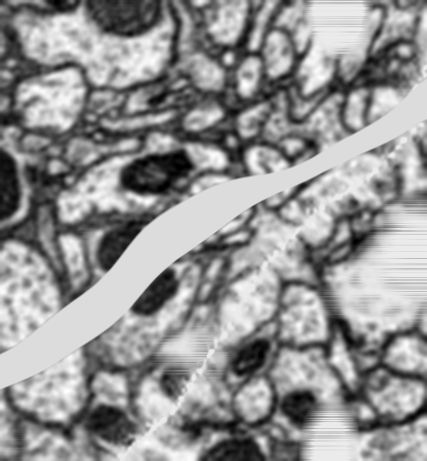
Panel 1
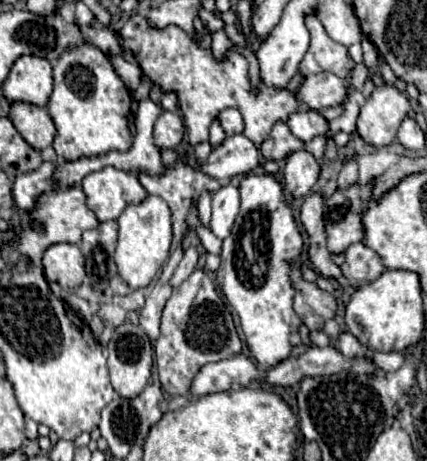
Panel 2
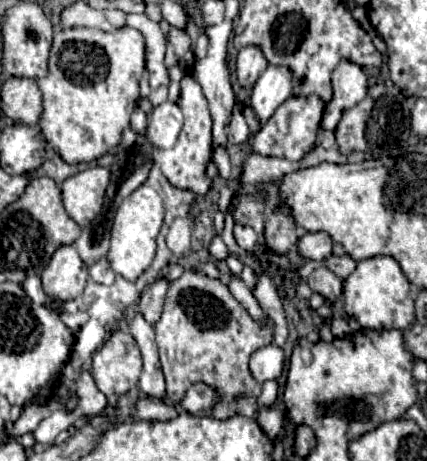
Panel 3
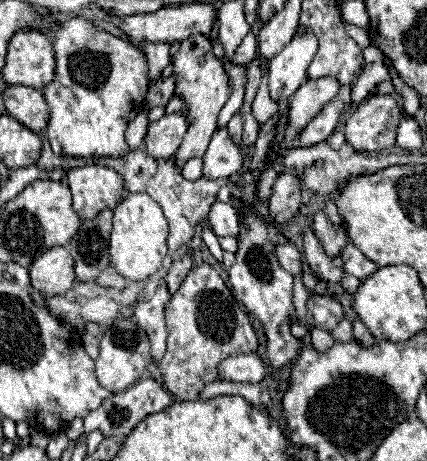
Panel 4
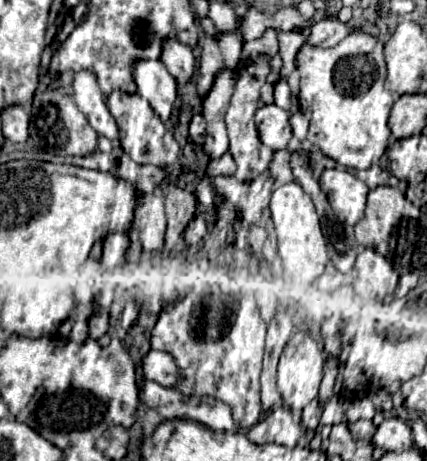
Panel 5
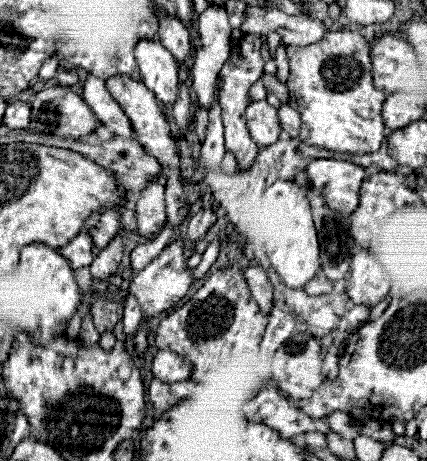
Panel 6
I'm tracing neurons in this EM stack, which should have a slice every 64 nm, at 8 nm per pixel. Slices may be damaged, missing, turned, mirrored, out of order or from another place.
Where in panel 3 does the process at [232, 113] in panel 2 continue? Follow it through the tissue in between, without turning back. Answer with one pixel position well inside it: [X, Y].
[239, 130]

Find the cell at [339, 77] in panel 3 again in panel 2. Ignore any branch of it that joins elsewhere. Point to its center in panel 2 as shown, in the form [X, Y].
[303, 126]

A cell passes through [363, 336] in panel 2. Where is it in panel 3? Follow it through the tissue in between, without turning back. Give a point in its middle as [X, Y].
[378, 295]

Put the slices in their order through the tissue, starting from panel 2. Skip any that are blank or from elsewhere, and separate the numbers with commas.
2, 1, 4, 6, 5, 3

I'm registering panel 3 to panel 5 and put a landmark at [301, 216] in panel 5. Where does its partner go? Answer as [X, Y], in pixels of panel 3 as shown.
[133, 220]

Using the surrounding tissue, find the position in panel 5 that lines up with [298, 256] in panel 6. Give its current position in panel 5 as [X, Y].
[305, 253]

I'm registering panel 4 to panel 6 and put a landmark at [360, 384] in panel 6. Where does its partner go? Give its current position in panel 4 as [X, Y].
[59, 381]

